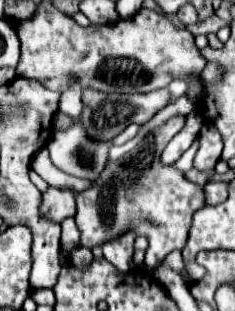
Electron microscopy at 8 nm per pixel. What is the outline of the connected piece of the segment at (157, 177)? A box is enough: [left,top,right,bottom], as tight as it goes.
[75,117,205,267]

